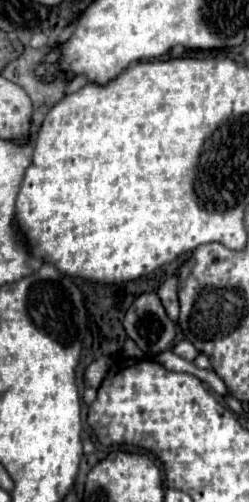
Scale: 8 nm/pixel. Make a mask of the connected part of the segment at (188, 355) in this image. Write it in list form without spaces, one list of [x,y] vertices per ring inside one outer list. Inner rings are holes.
[[[182,340],[182,342],[178,342],[176,346],[174,346],[174,352],[178,354],[178,356],[182,356],[184,360],[194,360],[196,356],[198,356],[198,350],[188,342],[188,340]]]

